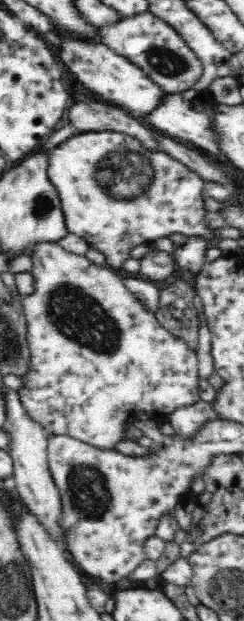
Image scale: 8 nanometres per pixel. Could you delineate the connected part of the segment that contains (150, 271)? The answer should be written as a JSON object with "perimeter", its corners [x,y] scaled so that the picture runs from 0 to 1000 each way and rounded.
{"perimeter":[[[619,398],[615,404],[598,404],[566,417],[566,427],[574,427],[570,444],[643,457],[680,456],[717,444],[713,427],[721,422],[689,404]]]}

